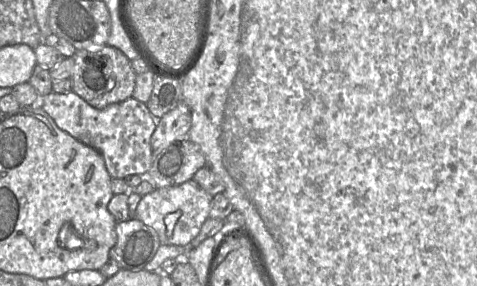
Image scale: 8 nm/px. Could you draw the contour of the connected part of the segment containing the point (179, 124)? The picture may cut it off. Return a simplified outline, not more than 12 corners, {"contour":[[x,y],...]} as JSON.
{"contour":[[178,105],[157,120],[151,136],[153,158],[188,138],[189,106]]}

